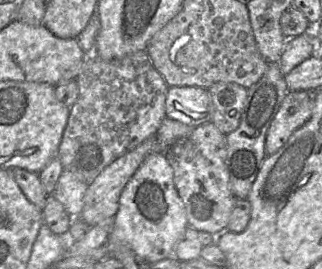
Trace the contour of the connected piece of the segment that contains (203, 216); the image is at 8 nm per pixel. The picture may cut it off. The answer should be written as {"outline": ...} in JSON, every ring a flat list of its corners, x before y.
{"outline":[[212,122,202,123,194,127,189,137,169,147,165,154,173,168,175,186,184,203,188,225,218,238,227,231,235,201,226,164,226,135]]}

